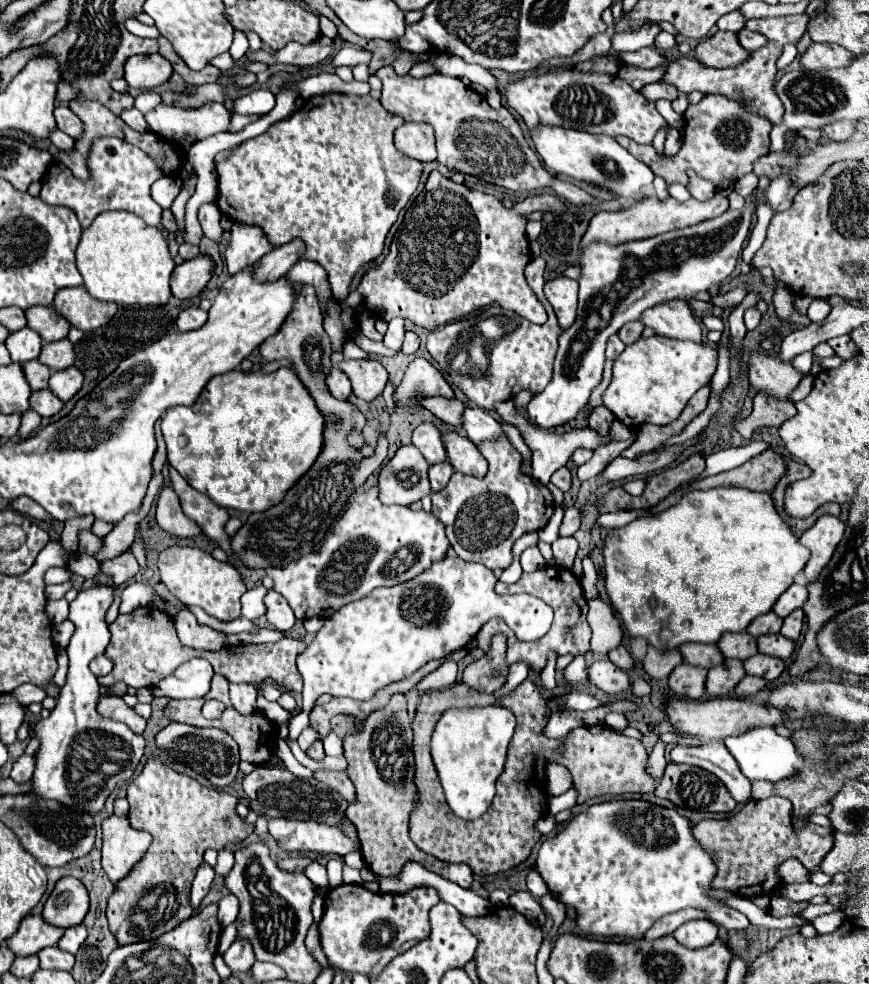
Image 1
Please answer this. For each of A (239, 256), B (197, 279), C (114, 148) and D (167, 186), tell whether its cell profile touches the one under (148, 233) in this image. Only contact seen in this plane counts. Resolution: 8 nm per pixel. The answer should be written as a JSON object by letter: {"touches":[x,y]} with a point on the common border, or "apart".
{"A":"apart","B":{"touches":[169,281]},"C":{"touches":[126,211]},"D":"apart"}

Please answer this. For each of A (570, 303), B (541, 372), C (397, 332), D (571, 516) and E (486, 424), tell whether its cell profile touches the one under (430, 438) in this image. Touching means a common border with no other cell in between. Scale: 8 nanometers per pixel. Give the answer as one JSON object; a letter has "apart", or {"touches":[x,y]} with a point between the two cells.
{"A":"apart","B":"apart","C":"apart","D":"apart","E":"apart"}

